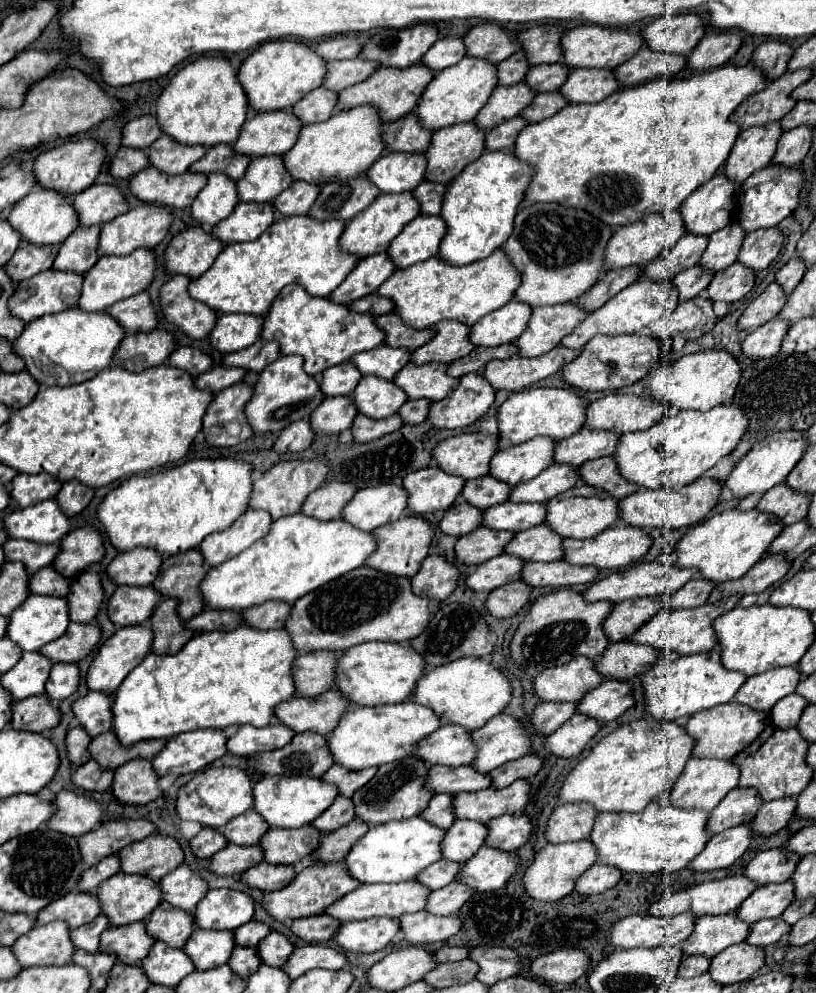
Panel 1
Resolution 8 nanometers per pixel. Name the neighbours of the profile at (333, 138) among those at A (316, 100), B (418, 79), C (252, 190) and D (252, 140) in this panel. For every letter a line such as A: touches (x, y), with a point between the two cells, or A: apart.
A: touches (322, 120)
B: touches (364, 104)
C: touches (287, 168)
D: touches (295, 141)

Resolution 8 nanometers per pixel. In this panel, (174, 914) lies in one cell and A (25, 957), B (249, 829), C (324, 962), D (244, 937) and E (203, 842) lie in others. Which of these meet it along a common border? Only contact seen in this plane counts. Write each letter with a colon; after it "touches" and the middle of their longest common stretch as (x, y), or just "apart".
A: apart
B: apart
C: apart
D: apart
E: apart

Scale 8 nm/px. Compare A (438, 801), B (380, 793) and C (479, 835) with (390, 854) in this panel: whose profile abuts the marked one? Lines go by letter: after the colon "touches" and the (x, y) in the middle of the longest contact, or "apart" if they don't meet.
A: touches (432, 823)
B: touches (395, 820)
C: touches (441, 843)

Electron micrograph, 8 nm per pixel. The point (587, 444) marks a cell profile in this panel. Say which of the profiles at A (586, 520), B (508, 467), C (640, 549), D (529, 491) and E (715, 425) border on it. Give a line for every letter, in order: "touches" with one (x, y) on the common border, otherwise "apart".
A: apart
B: touches (553, 451)
C: apart
D: touches (567, 464)
E: touches (617, 444)

